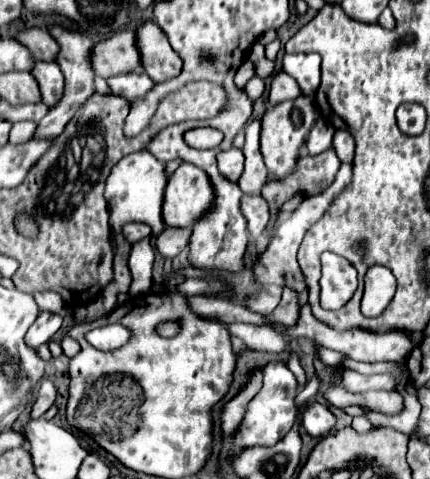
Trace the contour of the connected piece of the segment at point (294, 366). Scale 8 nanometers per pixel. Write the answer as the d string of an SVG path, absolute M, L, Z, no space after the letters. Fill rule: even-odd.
M290 351L288 368L294 373L298 382L298 387L300 389L303 388L307 383L306 375L303 368L300 365L298 356L293 351Z

